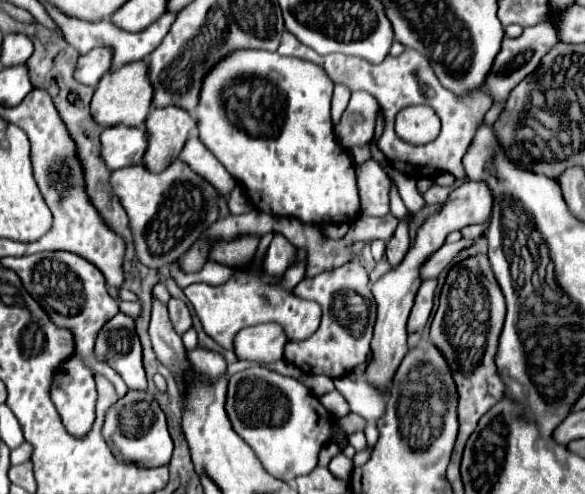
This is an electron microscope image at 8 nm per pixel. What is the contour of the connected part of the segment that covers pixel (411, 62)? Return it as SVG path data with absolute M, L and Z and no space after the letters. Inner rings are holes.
M284 31L278 53L286 55L286 57L298 57L298 59L304 59L304 61L312 61L312 63L324 67L326 75L334 83L344 83L352 91L366 91L366 93L376 97L385 116L384 132L378 139L377 146L384 153L384 157L390 161L392 167L404 171L406 175L410 175L414 179L436 177L440 173L452 173L456 179L462 179L462 181L466 179L464 167L462 167L462 157L464 157L464 153L466 153L466 149L468 149L468 145L474 137L474 131L476 131L478 123L482 123L484 113L492 105L492 101L490 101L492 97L488 93L474 91L466 97L452 95L450 91L446 91L440 85L440 81L434 75L428 59L424 55L416 53L416 49L406 49L400 57L388 55L382 63L374 65L366 59L348 57L348 55L342 55L342 53L318 55L310 47L304 47L292 33ZM408 105L428 105L440 117L442 129L440 129L440 135L434 141L430 141L426 145L420 145L420 147L416 147L416 145L404 147L404 141L394 131L394 117L400 109L404 109Z

